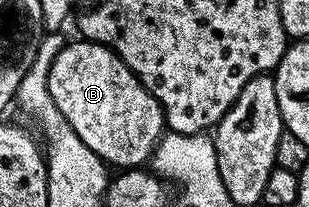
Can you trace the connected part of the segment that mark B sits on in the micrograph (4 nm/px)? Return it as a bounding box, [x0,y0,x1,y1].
[48,40,166,170]

